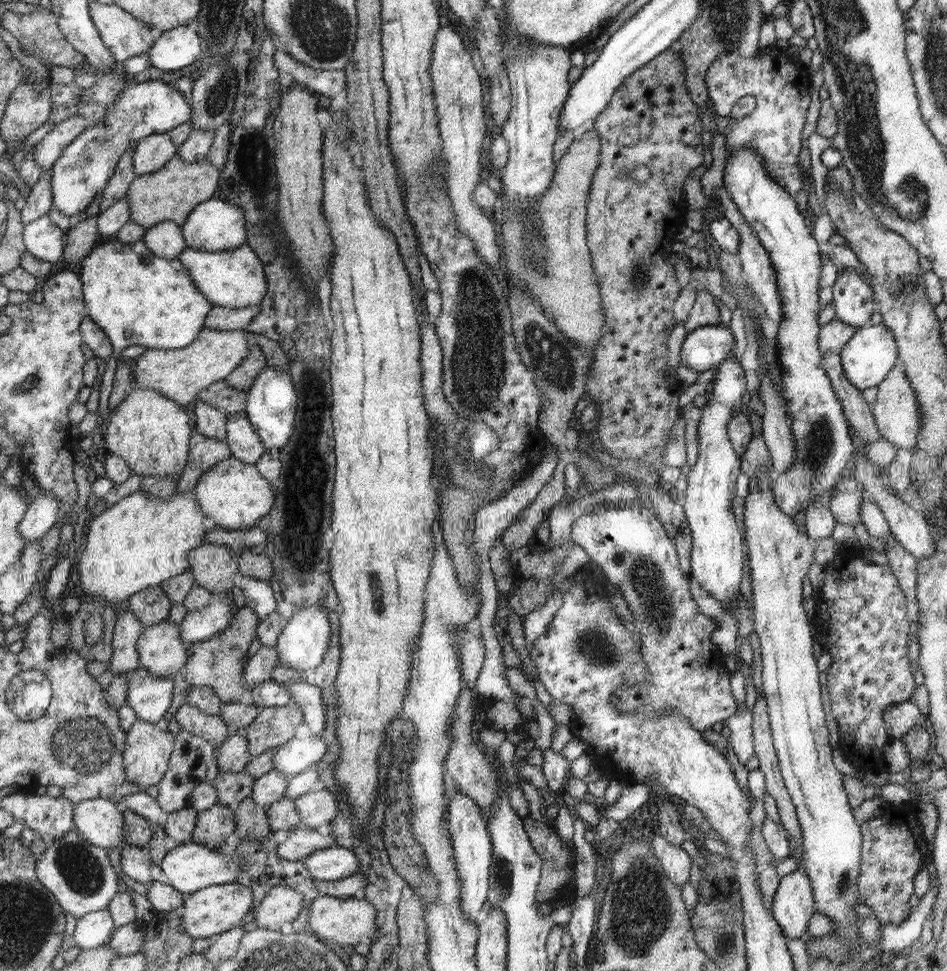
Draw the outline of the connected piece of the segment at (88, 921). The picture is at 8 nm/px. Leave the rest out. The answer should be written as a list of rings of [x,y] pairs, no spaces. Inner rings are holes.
[[[107,910],[89,912],[77,918],[72,940],[81,950],[98,948],[109,942],[115,928]]]

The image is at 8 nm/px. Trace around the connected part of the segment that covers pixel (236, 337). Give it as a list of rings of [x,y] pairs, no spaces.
[[[204,328],[186,349],[146,349],[133,360],[132,383],[137,388],[150,388],[186,406],[196,398],[196,392],[218,381],[224,381],[248,356],[250,343],[245,330],[212,330]]]

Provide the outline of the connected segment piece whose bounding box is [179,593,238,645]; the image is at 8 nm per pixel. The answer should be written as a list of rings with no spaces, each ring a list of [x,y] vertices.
[[[226,593],[215,594],[202,610],[188,613],[179,624],[183,642],[188,645],[204,642],[223,631],[238,610],[235,604],[231,604],[232,601]]]

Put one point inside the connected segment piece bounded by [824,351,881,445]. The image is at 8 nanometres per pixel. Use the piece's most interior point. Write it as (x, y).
(859, 414)

